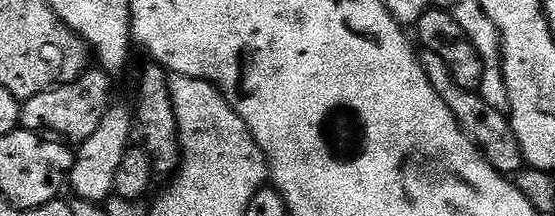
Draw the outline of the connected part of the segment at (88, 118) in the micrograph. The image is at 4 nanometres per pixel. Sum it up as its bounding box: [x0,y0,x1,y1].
[19,68,112,144]

